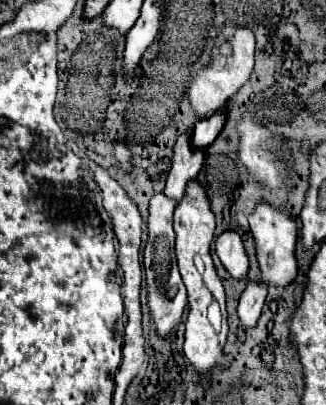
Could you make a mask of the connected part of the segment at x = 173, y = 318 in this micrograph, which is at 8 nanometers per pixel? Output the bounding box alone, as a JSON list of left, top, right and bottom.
[144,192,188,336]

